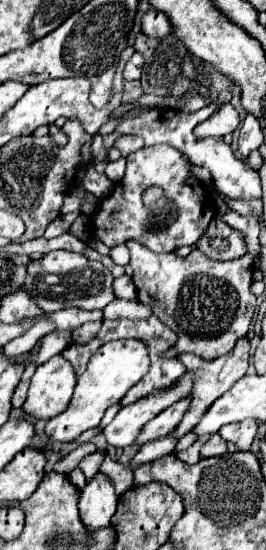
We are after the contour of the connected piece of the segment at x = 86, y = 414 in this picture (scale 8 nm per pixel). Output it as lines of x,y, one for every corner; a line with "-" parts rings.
123,339
123,341
109,341
105,343
89,361
87,371
77,379
75,385
75,393
69,401
69,407
59,413
57,417
47,421
45,433
49,439
53,441
73,441
77,439
83,431
93,429
101,423
105,411
111,405
117,405
125,393
143,379
143,375
149,371
151,361
149,361
149,353
147,353
147,345
139,339

